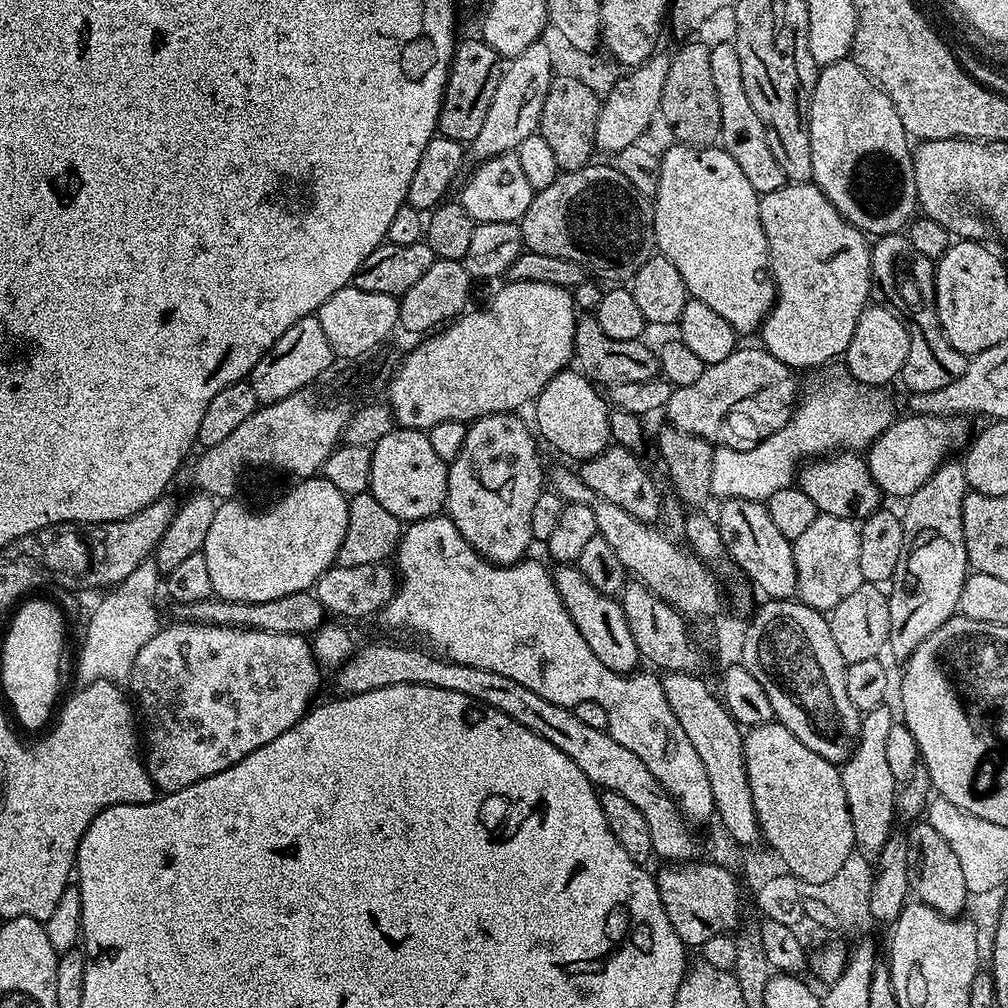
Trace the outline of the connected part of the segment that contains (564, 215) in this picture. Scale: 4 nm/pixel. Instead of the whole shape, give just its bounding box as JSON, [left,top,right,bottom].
[518,162,657,282]

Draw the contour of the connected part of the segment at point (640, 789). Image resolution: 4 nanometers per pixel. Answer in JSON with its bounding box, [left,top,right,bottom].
[335,644,694,862]

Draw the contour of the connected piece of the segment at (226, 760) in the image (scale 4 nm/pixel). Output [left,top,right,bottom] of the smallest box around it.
[126,622,320,793]

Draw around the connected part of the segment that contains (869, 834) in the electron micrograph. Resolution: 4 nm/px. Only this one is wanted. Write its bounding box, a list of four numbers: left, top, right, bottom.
[840,706,898,858]

